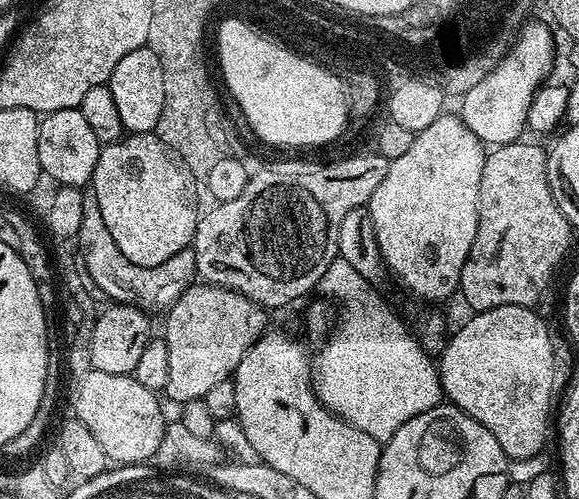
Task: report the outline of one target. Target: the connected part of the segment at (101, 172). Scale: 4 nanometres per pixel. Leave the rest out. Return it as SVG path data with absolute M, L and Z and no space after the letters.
M157 132L124 135L119 141L111 141L99 148L92 186L96 191L97 202L100 203L100 212L104 217L104 224L108 227L108 232L112 235L113 242L120 247L121 254L128 259L129 263L136 264L139 267L155 267L156 264L164 263L166 259L176 255L177 252L191 248L194 232L198 226L200 209L194 206L194 177L190 173L193 173L191 166L186 165L182 156L176 151L172 151L172 147L168 147L168 143L164 143L158 137Z

